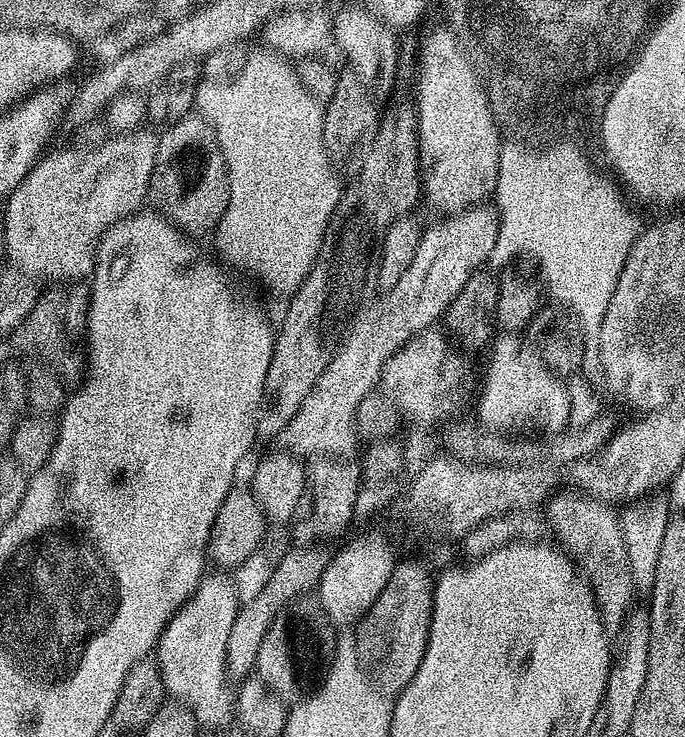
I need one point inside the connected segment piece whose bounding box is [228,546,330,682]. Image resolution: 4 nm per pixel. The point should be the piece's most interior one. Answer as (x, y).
(297, 572)

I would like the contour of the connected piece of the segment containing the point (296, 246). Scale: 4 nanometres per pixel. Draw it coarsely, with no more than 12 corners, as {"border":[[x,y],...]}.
{"border":[[271,50],[201,79],[219,259],[283,298],[342,195],[324,104]]}

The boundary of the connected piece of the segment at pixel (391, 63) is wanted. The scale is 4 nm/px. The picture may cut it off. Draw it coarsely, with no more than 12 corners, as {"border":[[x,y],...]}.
{"border":[[373,12],[332,16],[341,57],[383,102],[396,84],[396,36]]}

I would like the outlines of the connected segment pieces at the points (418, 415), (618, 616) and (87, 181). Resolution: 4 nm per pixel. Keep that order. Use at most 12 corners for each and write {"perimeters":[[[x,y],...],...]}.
{"perimeters":[[[430,327],[386,362],[405,421],[451,421],[478,392],[467,351]],[[557,491],[547,521],[619,633],[634,581],[617,509]],[[155,131],[41,155],[4,208],[7,263],[80,282],[149,199]]]}

